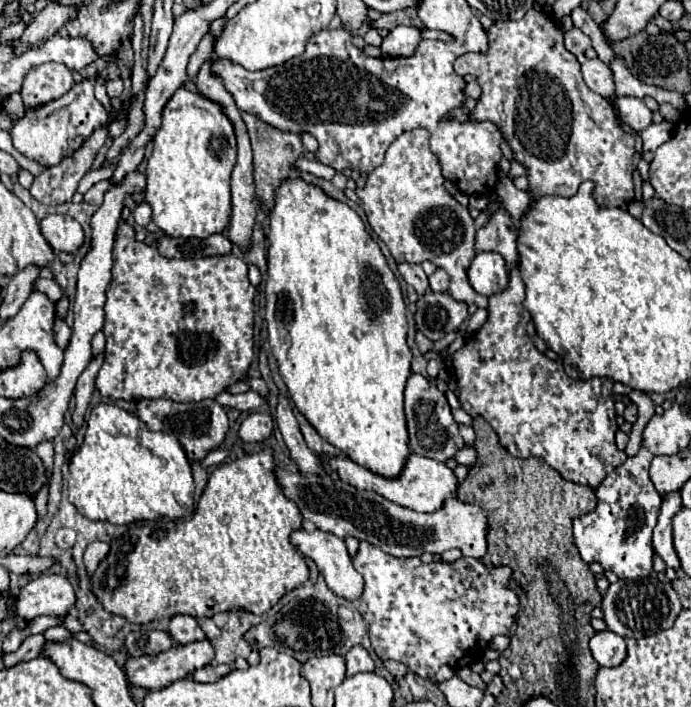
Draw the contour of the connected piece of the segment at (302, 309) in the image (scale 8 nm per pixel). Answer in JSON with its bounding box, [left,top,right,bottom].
[266,179,412,477]

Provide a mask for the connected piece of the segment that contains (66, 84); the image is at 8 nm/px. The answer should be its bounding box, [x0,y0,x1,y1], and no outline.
[22,63,74,109]

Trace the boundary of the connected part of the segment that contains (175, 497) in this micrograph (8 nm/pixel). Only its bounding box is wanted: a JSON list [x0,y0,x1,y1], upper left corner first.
[68,403,194,525]

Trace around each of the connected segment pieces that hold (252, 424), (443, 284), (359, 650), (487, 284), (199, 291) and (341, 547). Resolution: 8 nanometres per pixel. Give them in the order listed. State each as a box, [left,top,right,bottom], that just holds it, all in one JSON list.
[[238,413,274,443],[430,269,448,293],[344,645,374,677],[468,251,508,297],[96,221,256,403],[290,529,364,601]]

